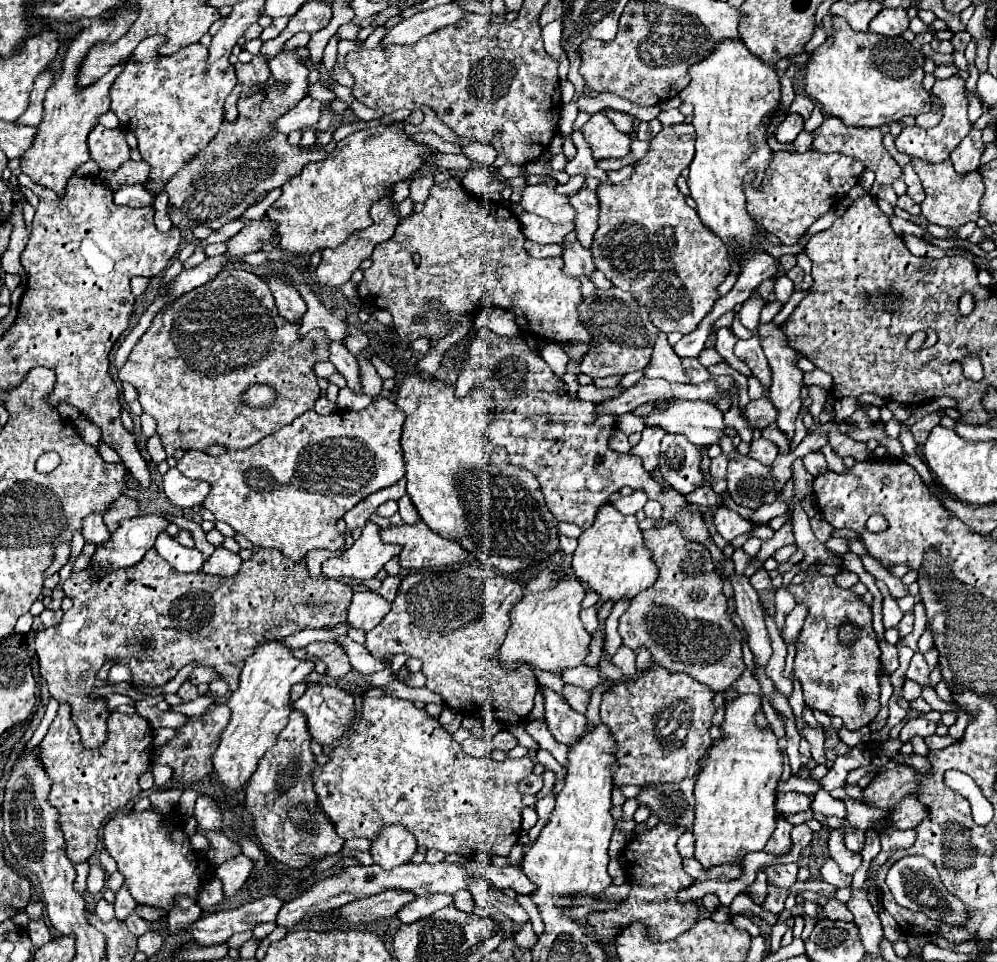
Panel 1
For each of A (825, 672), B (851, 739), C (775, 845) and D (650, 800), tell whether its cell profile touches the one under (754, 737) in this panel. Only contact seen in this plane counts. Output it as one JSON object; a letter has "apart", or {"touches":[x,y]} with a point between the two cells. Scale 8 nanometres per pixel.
{"A":"apart","B":"apart","C":{"touches":[771,834]},"D":{"touches":[694,803]}}

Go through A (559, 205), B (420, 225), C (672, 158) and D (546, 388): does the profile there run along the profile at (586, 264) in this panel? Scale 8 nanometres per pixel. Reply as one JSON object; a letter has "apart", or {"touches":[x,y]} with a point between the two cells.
{"A":"apart","B":{"touches":[563,272]},"C":{"touches":[592,258]},"D":"apart"}

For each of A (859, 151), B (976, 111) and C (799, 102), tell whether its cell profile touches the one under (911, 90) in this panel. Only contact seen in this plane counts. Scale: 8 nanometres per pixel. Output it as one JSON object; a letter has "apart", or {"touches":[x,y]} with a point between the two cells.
{"A":{"touches":[855,126]},"B":"apart","C":{"touches":[810,98]}}

